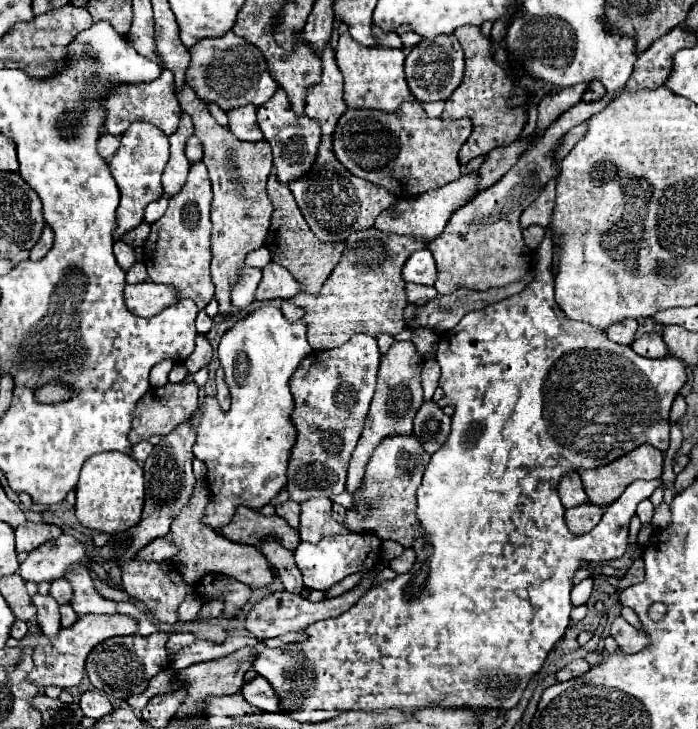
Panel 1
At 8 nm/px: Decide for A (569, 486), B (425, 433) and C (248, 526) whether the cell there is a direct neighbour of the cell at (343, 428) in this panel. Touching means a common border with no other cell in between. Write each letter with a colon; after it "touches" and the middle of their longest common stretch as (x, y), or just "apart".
A: apart
B: apart
C: apart

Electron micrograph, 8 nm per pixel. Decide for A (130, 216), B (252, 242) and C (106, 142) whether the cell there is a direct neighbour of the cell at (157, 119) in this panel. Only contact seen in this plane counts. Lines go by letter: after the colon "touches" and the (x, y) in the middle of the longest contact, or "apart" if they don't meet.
A: touches (147, 123)
B: touches (178, 101)
C: touches (113, 135)

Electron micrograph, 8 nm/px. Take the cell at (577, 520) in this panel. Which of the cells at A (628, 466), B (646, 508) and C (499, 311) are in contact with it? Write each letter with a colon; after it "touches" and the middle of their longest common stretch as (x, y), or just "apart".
A: touches (595, 504)
B: apart
C: touches (584, 533)

